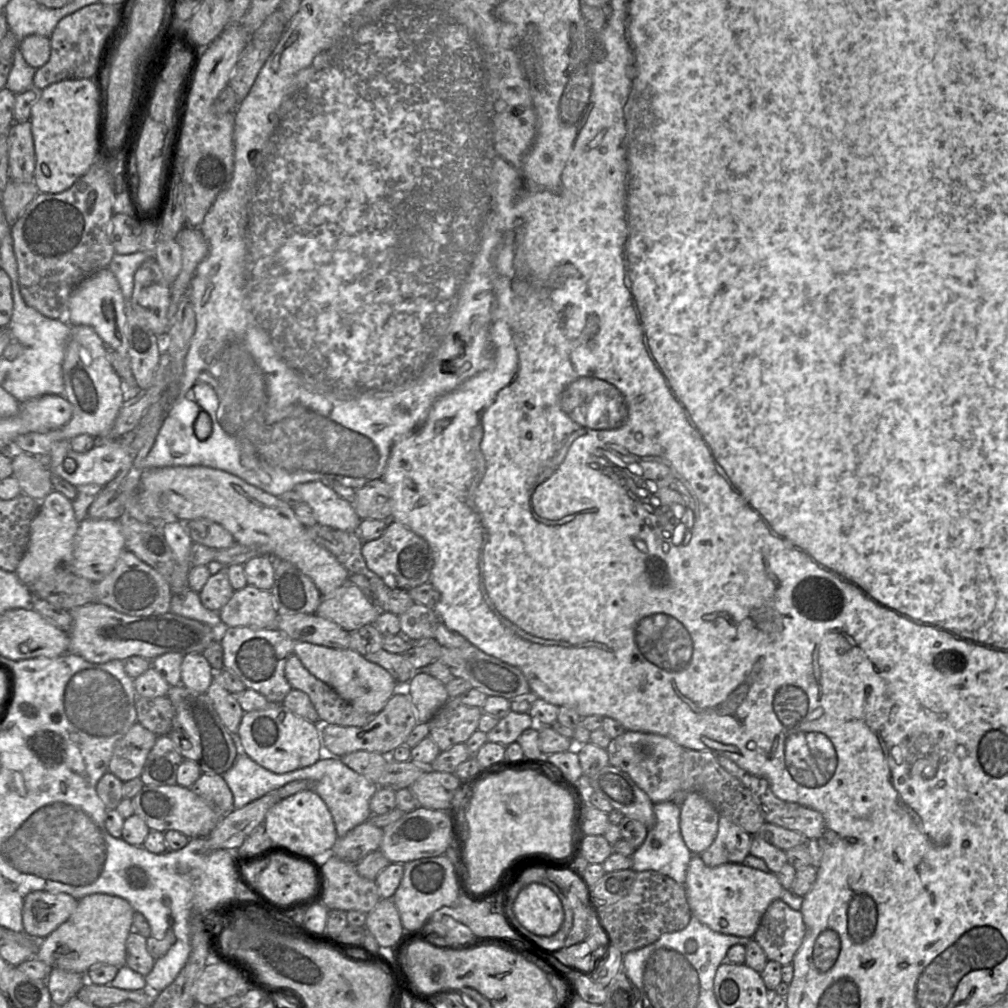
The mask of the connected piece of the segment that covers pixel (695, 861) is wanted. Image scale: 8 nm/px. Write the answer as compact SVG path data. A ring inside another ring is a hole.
M693 855L684 883L691 916L715 932L753 938L769 905L779 899L782 885L775 873L761 871L744 863L725 863L708 867L700 855Z

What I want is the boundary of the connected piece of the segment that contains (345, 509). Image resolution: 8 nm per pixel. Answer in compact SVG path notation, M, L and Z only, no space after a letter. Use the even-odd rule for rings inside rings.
M311 481L298 484L293 490L311 507L318 524L345 532L358 531L361 519L355 509L329 484Z

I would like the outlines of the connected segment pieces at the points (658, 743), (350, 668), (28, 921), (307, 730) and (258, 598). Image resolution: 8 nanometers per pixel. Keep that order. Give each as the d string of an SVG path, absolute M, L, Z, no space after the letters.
M626 731L611 740L607 747L609 765L627 773L635 784L643 790L653 804L672 801L682 782L682 746L668 737L653 734Z
M295 642L293 654L312 675L330 686L358 711L376 715L398 691L398 683L386 669L353 649L335 649L308 642Z
M32 891L23 902L23 931L45 938L71 916L77 904L78 900L66 893Z
M269 704L264 709L245 712L237 734L244 754L263 768L284 774L311 766L320 759L322 724L311 723L282 704Z
M246 585L234 591L232 597L218 611L224 627L271 628L278 613L270 591Z

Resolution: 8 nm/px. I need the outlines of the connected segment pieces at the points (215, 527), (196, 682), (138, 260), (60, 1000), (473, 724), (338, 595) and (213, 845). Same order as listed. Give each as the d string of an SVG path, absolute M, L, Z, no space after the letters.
M199 518L183 522L193 542L213 550L231 547L235 540L230 532L217 522Z
M201 653L184 655L181 663L181 685L199 693L206 693L214 671Z
M137 251L131 254L115 253L108 265L120 285L123 296L129 300L134 288L134 274L148 258L153 258L152 252Z
M53 968L47 977L53 1004L62 1006L88 982L85 973L77 973Z
M460 697L450 698L428 722L429 736L440 751L465 743L478 730L482 713L481 707L465 705Z
M348 581L331 594L322 597L316 614L331 620L347 632L374 624L381 613L367 595Z
M273 790L240 809L234 809L207 836L209 850L236 851L252 830L263 824L269 809L280 800L278 791Z

